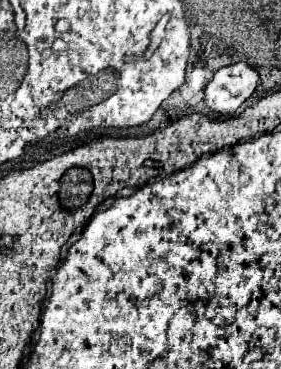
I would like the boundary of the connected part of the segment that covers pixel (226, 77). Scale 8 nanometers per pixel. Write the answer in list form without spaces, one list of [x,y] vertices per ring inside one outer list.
[[[237,62],[215,72],[205,88],[205,104],[219,114],[233,114],[257,88],[259,72],[247,62]]]

